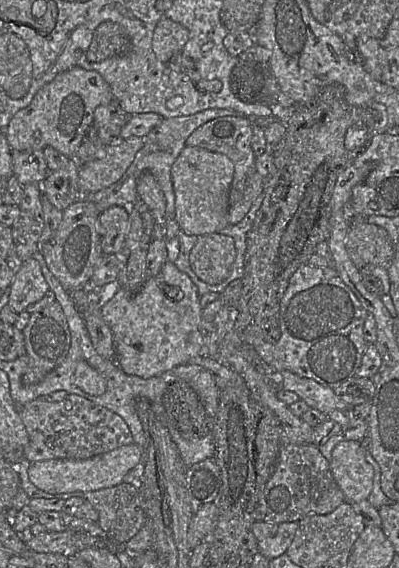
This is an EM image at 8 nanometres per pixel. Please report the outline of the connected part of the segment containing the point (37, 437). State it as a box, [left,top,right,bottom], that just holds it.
[20,394,133,462]

